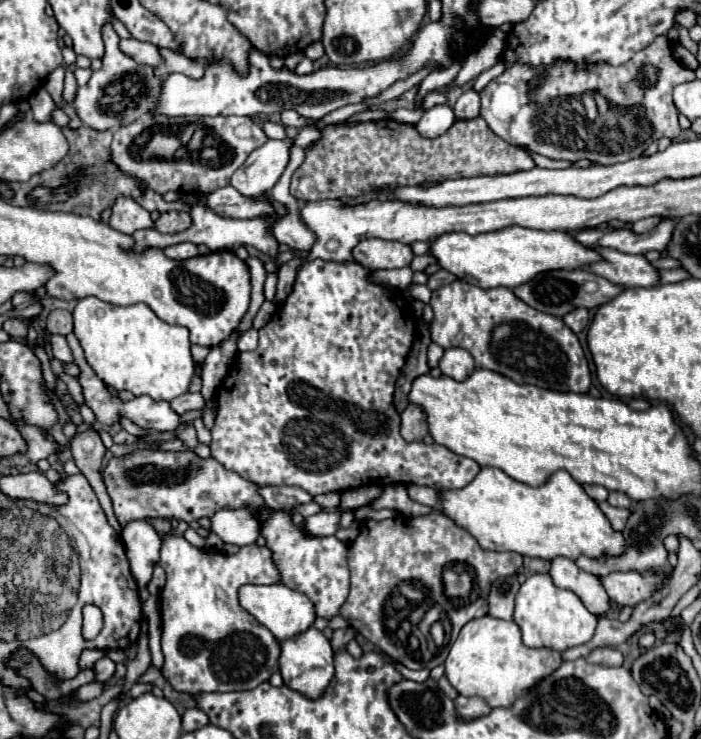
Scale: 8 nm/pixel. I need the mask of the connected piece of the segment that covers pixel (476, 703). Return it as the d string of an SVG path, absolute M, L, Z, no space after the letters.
M459 695L455 699L455 711L457 711L459 719L471 721L471 719L489 715L491 707L481 697L463 697L463 695Z

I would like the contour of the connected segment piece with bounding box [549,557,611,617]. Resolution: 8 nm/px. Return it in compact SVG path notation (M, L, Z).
M555 557L551 561L549 575L557 587L573 591L595 617L603 617L611 609L611 599L601 583L601 577L585 573L575 565L575 561L567 557Z

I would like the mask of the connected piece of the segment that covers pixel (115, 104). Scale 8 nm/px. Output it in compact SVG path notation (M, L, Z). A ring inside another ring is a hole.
M105 23L101 33L103 33L103 43L105 43L103 67L91 75L87 85L79 87L73 107L79 119L87 127L93 127L97 131L107 131L107 129L119 129L147 115L155 107L157 95L161 91L161 79L153 75L151 67L139 65L131 57L119 51L119 45L117 45L119 35L111 27L111 23Z

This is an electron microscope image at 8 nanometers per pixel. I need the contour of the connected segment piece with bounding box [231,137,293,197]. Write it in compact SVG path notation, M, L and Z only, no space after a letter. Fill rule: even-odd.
M269 139L263 147L255 149L247 161L233 173L231 185L245 197L255 197L269 191L289 163L293 139Z

